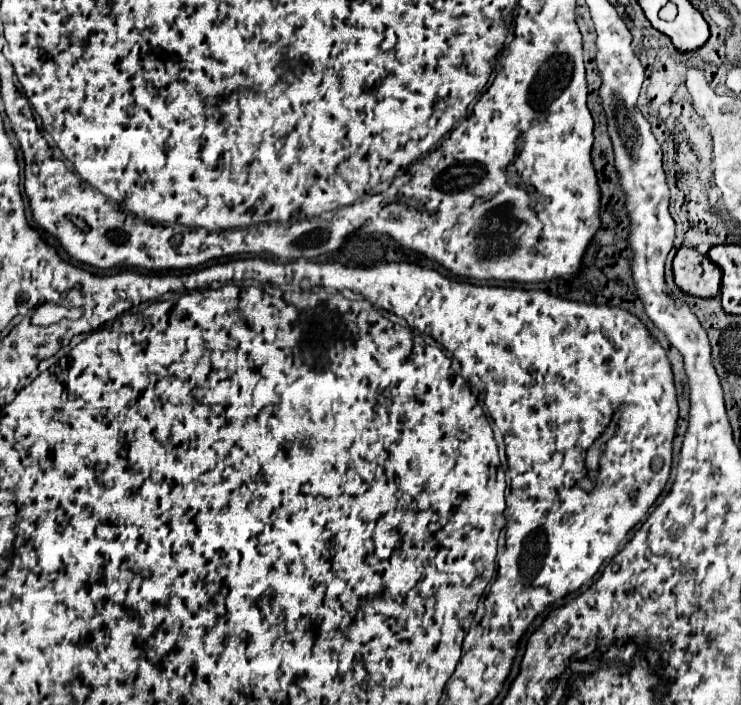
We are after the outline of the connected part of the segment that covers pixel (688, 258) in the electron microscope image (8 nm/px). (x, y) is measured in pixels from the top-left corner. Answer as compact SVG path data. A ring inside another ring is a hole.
M680 248L674 258L672 272L676 286L690 296L714 298L720 292L720 268L712 264L708 256L698 254L696 248Z

